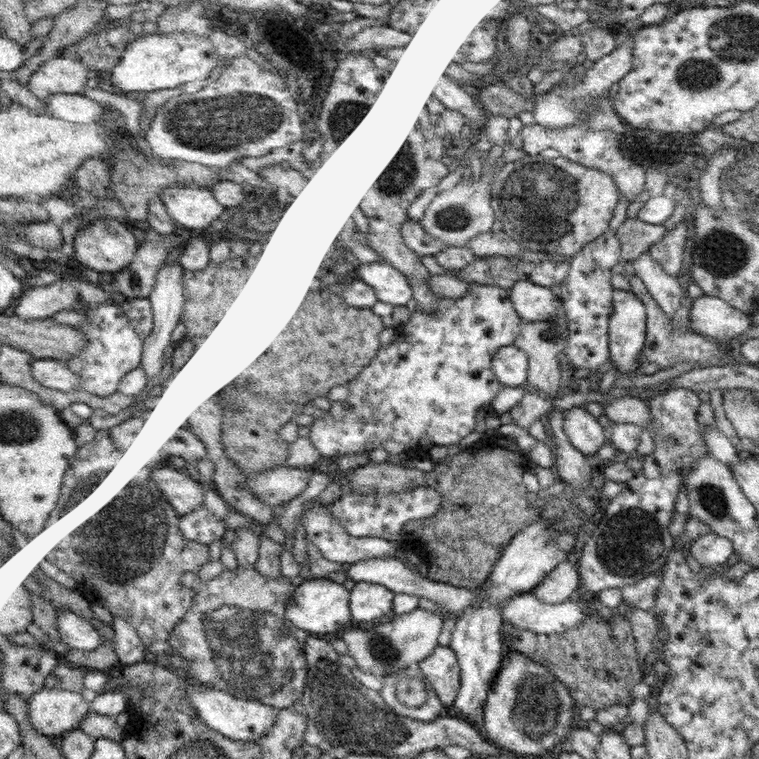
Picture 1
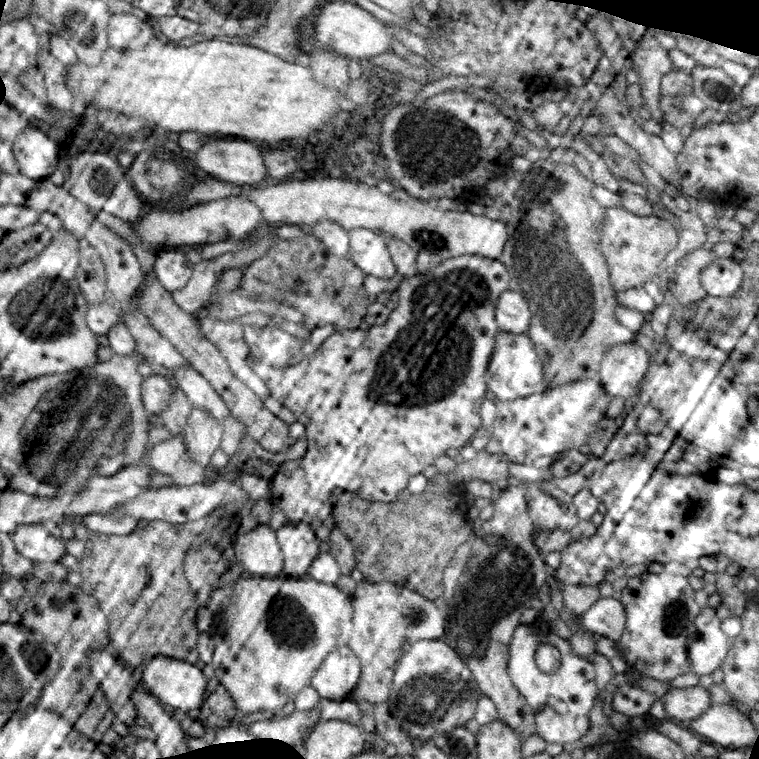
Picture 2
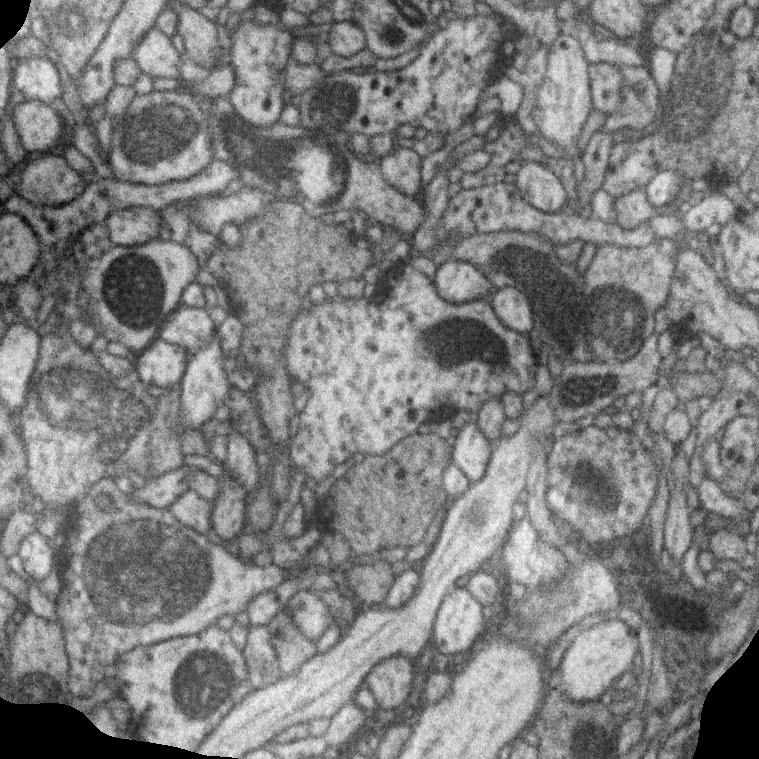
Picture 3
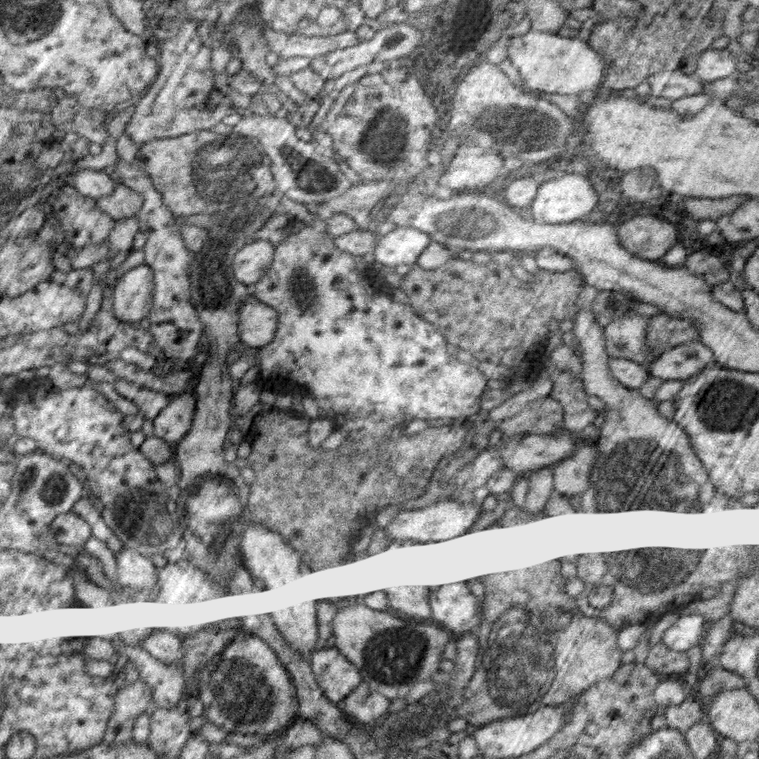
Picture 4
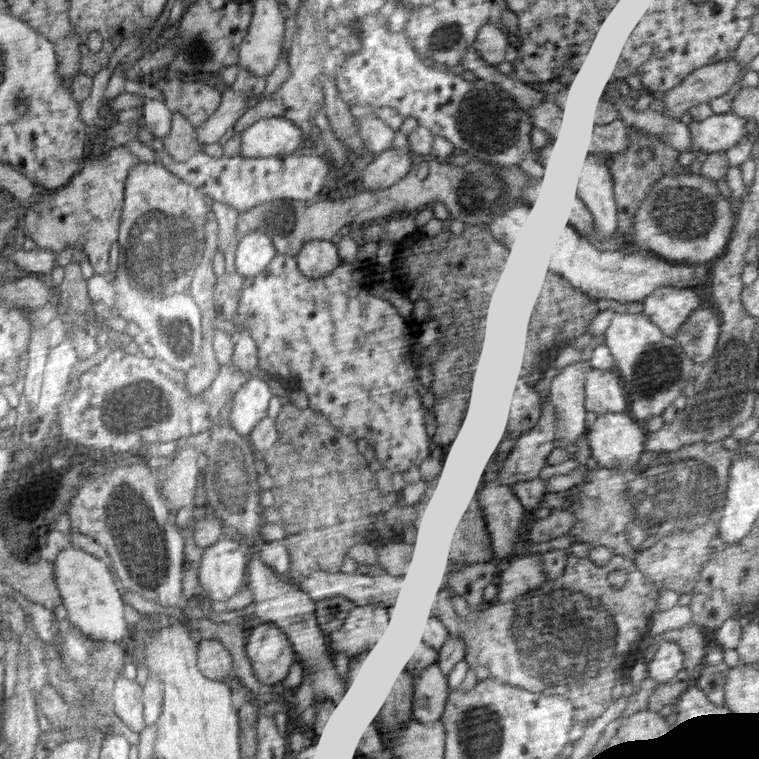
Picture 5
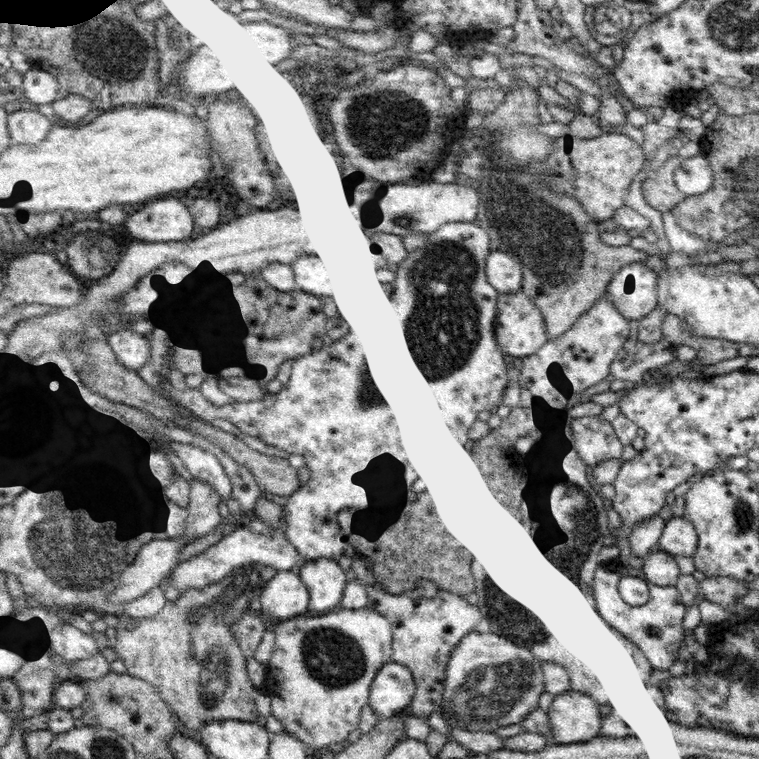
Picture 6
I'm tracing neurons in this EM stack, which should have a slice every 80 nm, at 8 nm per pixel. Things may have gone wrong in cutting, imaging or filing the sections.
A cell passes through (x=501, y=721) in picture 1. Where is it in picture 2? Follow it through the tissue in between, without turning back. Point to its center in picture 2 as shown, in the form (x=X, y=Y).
(x=434, y=690)

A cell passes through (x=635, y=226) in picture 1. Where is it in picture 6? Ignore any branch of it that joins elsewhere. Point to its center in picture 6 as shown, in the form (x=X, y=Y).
(x=661, y=192)

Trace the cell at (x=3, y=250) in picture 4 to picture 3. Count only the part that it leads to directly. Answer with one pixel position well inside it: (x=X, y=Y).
(x=606, y=81)

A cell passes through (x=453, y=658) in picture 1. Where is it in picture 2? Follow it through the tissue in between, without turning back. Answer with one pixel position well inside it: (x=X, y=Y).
(x=341, y=676)

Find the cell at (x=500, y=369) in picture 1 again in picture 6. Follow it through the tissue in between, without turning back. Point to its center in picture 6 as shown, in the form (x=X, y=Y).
(x=521, y=330)

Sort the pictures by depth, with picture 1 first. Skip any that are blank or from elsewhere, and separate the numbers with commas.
1, 5, 4, 3, 6, 2

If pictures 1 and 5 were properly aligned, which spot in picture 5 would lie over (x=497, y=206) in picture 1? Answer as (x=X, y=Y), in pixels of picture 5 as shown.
(x=169, y=296)

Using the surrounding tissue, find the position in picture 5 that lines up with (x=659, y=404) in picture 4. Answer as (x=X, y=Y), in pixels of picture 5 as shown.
(x=469, y=661)

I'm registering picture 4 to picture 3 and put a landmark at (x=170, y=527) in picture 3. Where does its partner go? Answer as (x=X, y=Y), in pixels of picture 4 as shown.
(x=595, y=493)

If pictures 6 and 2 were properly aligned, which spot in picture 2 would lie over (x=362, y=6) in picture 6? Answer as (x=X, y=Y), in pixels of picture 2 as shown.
(x=447, y=22)

